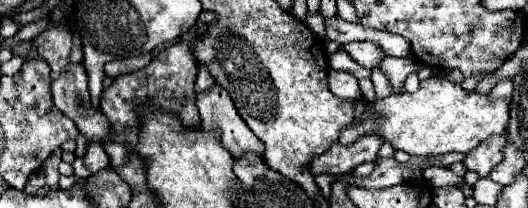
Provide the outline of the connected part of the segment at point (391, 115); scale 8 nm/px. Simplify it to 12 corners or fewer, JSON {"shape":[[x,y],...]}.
{"shape":[[427,78],[375,100],[377,132],[411,156],[467,154],[505,134],[509,100]]}

